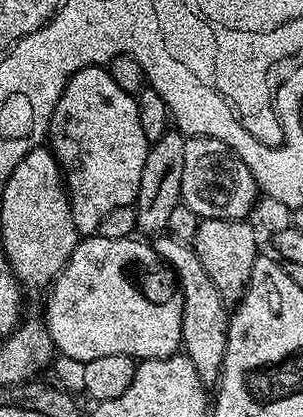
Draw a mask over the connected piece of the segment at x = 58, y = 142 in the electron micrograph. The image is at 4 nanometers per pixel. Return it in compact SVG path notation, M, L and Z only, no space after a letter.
M96 65L76 71L65 84L49 122L47 143L61 166L75 229L81 237L96 233L99 221L111 209L136 204L143 161L147 161L151 146L141 124L138 100L132 99L105 70Z

